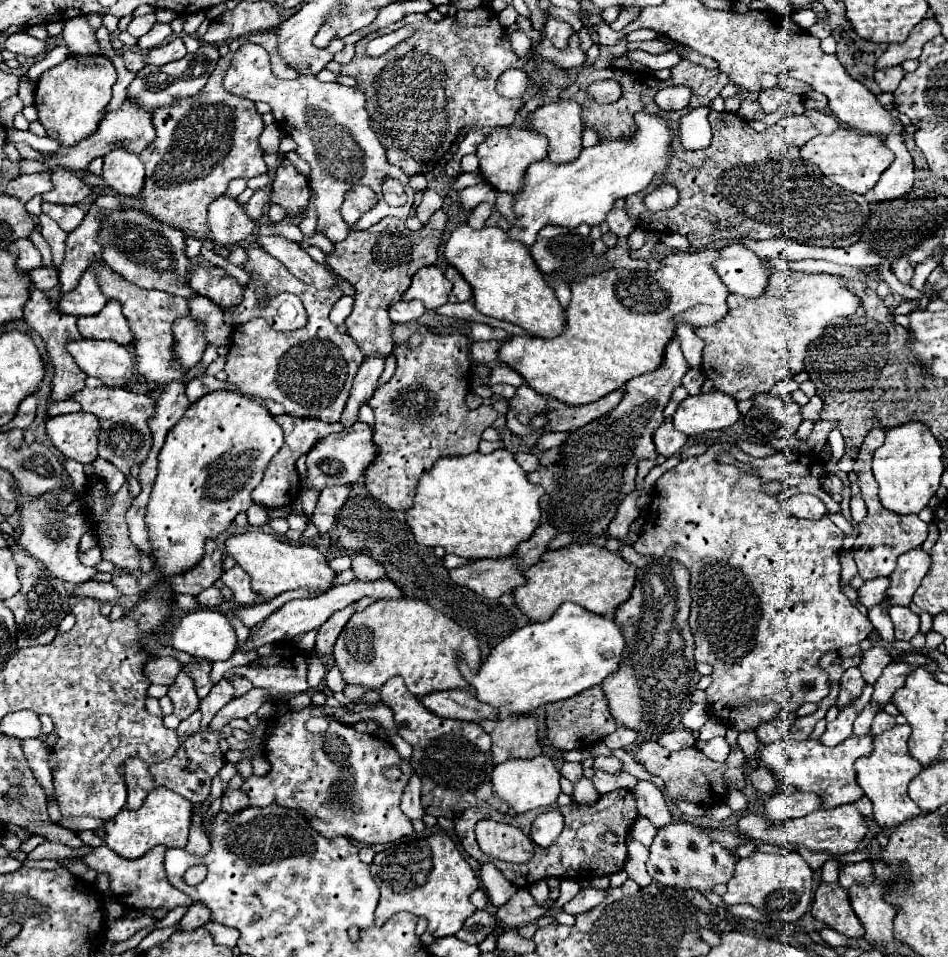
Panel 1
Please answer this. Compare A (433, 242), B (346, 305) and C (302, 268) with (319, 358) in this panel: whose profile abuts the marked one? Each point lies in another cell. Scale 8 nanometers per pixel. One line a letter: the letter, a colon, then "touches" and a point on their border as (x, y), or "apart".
A: touches (356, 344)
B: touches (330, 311)
C: touches (292, 273)

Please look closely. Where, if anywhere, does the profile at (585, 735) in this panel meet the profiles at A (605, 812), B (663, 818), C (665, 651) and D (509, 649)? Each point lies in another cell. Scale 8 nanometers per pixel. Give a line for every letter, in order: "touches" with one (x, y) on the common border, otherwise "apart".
A: apart
B: apart
C: touches (607, 705)
D: touches (574, 695)

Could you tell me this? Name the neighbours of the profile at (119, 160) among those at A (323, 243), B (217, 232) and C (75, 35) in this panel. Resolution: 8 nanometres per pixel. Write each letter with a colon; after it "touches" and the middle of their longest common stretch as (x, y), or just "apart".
A: apart
B: apart
C: apart

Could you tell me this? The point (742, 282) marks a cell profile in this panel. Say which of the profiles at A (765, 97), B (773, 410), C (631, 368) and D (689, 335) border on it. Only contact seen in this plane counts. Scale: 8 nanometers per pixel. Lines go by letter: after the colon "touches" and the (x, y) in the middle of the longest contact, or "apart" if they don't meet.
A: apart
B: apart
C: touches (718, 274)
D: apart

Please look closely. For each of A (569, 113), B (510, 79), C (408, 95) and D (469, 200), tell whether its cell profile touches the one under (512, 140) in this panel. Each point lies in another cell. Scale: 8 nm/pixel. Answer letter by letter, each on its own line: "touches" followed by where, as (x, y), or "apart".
A: touches (542, 136)
B: apart
C: touches (499, 127)
D: touches (490, 184)

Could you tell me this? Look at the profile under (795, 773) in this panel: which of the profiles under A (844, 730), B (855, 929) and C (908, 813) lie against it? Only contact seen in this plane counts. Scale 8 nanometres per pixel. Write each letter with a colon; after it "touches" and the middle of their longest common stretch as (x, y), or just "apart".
A: touches (835, 744)
B: apart
C: touches (854, 767)

